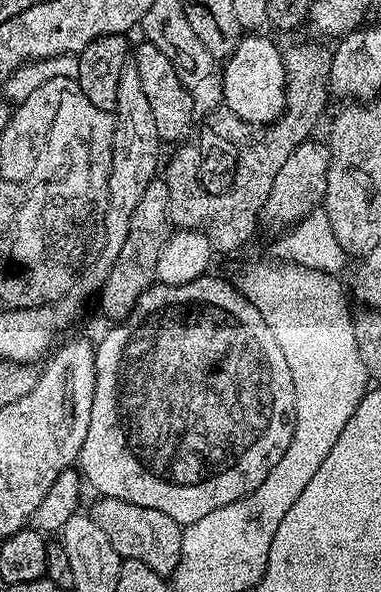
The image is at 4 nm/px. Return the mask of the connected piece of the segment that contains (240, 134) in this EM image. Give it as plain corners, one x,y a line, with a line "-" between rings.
292,45
283,50
282,56
284,69
288,73
288,87
286,107
278,120
271,121
269,125
252,125
249,121
240,121
238,115
234,115
227,107
220,107
217,113
212,113
205,119
200,134
193,141
185,140
179,146
181,149
173,155
172,162
168,165
166,180
170,191
169,221
176,229
197,229
204,233
213,250
220,252
221,249
224,253
232,253
251,239
282,163
286,162
300,144
315,134
312,132
328,101
330,102
328,76
332,54
327,48
324,50
320,45

